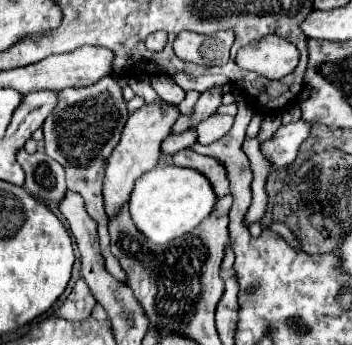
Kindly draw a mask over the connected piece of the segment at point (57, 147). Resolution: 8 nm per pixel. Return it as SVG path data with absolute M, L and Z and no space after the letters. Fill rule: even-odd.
M104 77L102 81L90 87L58 91L58 103L44 121L44 153L66 169L68 189L82 195L86 211L98 223L100 247L106 259L106 269L110 269L114 277L120 277L120 281L126 281L126 273L122 271L116 257L110 253L110 235L108 235L108 217L104 211L102 181L104 181L106 159L118 145L126 119L128 111L126 101L122 97L122 89L112 77Z

